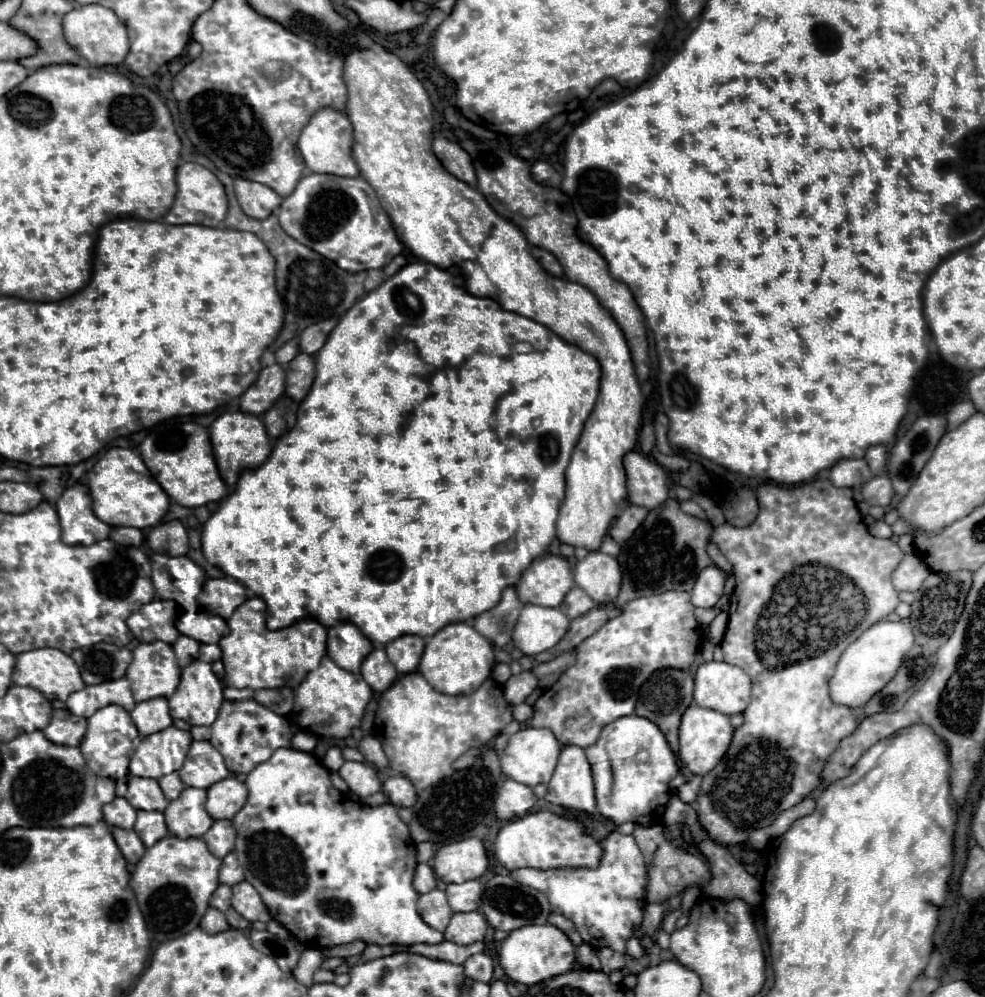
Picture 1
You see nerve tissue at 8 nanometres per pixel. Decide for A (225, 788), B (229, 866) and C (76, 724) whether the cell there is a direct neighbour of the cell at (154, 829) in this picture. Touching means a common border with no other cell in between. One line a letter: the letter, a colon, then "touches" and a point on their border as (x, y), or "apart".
A: apart
B: apart
C: apart

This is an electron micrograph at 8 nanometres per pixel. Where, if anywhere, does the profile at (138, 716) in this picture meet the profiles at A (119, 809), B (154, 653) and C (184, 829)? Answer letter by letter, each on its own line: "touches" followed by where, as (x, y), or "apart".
A: apart
B: touches (152, 697)
C: apart

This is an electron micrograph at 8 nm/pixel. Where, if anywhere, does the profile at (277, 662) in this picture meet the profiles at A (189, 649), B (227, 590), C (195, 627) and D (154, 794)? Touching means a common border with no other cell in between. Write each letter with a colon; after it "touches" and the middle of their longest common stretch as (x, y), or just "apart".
A: apart
B: touches (237, 608)
C: touches (227, 634)
D: apart

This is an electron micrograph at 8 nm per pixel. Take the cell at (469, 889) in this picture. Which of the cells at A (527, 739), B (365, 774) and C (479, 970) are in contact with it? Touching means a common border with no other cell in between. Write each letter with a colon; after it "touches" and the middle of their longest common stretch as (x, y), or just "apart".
A: apart
B: apart
C: apart

